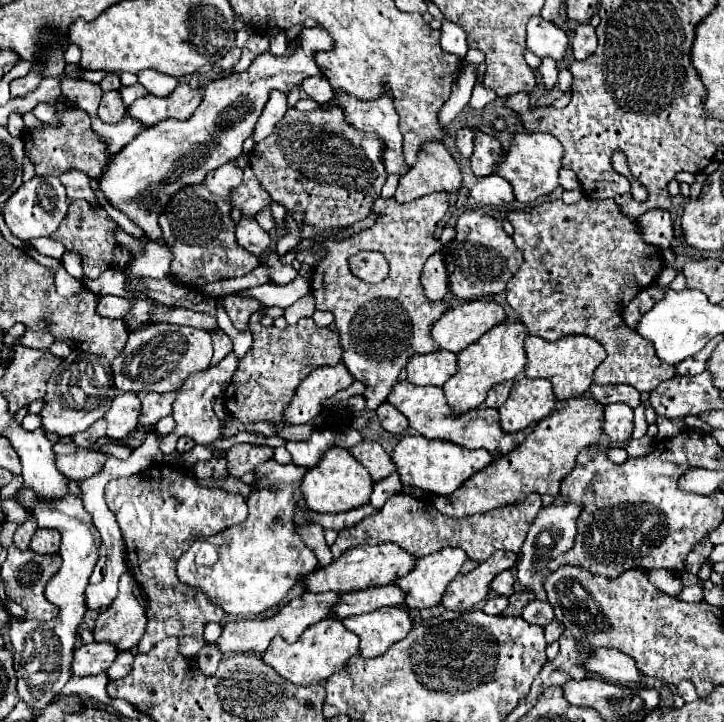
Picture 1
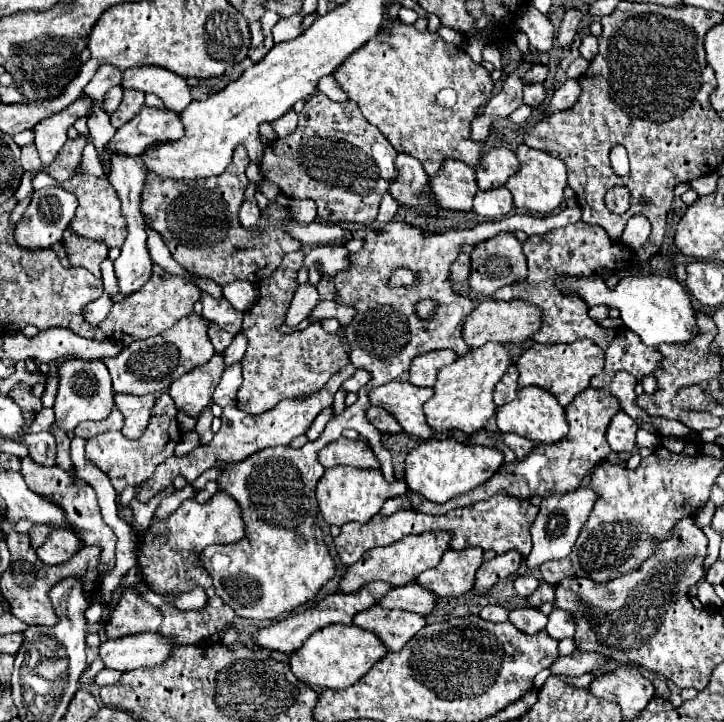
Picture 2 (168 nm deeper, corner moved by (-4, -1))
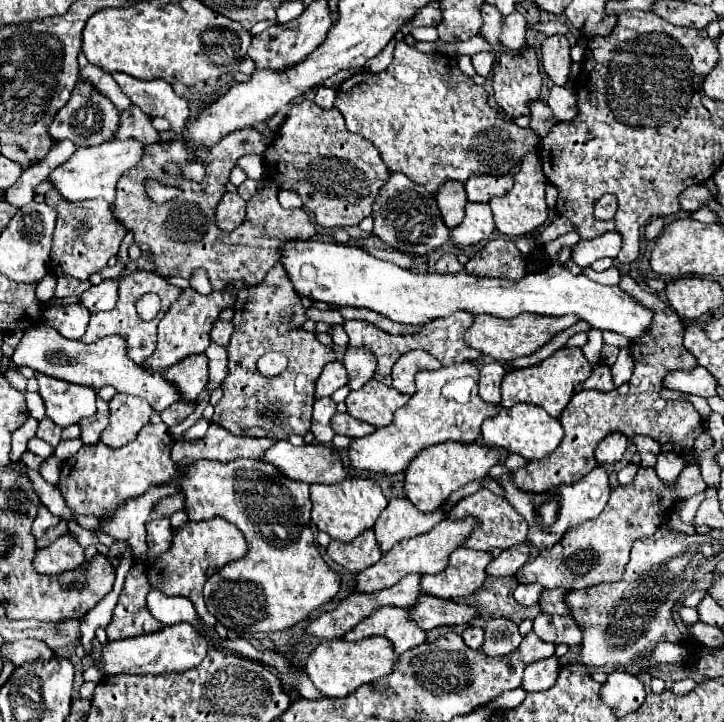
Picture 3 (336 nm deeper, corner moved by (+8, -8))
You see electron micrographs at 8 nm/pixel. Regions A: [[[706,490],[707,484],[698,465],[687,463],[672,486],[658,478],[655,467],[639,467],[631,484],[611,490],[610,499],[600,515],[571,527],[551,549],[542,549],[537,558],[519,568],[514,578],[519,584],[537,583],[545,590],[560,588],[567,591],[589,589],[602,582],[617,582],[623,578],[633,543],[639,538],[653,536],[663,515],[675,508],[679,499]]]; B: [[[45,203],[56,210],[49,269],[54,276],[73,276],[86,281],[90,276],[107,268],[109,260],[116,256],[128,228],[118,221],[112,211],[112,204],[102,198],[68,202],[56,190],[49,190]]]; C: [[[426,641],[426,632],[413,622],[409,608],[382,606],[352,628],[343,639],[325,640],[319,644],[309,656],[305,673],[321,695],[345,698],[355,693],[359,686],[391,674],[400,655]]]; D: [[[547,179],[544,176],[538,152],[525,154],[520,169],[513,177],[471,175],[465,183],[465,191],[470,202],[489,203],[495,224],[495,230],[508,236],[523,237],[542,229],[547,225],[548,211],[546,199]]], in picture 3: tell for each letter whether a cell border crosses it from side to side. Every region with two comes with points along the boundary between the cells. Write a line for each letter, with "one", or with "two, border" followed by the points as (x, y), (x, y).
A: one
B: one
C: two, border (342, 639), (355, 641), (372, 635), (382, 635), (391, 641), (394, 650), (400, 654)
D: two, border (513, 177), (511, 188), (504, 195), (494, 196), (488, 202)

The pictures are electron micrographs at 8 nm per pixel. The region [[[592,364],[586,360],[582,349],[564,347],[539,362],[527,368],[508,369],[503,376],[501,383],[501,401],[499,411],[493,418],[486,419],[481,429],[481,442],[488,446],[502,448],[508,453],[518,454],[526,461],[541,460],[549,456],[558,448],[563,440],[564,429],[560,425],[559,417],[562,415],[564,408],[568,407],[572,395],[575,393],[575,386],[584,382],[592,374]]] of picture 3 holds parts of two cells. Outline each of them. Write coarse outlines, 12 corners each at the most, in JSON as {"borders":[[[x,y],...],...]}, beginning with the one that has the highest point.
{"borders":[[[564,347],[508,369],[500,408],[534,404],[559,418],[592,374],[582,349]],[[516,404],[486,419],[481,442],[541,460],[564,436],[559,418]]]}

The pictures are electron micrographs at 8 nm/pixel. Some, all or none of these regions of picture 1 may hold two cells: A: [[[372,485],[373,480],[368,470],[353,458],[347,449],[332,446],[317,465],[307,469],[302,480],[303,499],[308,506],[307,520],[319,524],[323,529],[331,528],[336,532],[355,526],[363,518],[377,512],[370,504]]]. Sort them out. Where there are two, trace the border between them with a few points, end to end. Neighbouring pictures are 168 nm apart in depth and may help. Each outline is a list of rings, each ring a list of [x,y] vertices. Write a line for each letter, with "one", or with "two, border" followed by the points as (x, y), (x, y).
A: two, border (369, 503), (337, 513), (317, 513), (308, 510)

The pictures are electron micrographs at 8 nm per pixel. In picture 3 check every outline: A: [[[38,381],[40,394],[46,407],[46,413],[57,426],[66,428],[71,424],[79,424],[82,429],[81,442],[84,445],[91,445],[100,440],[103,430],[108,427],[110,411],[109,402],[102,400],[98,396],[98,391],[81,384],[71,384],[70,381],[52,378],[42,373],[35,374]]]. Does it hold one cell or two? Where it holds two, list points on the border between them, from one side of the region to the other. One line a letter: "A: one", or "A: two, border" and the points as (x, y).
A: two, border (98, 396), (96, 398), (95, 412), (90, 416), (83, 417), (77, 423)

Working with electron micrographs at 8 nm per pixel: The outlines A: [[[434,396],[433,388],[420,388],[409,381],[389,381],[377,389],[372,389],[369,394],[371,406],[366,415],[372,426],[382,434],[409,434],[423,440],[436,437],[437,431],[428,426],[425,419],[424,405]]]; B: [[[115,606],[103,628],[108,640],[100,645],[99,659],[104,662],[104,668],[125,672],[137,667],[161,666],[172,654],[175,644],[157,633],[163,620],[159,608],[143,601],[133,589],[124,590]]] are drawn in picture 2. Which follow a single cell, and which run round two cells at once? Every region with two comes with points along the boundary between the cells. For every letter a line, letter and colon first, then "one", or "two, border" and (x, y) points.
A: two, border (371, 406), (381, 406), (387, 410), (404, 432)
B: two, border (156, 632), (137, 632), (108, 640)

